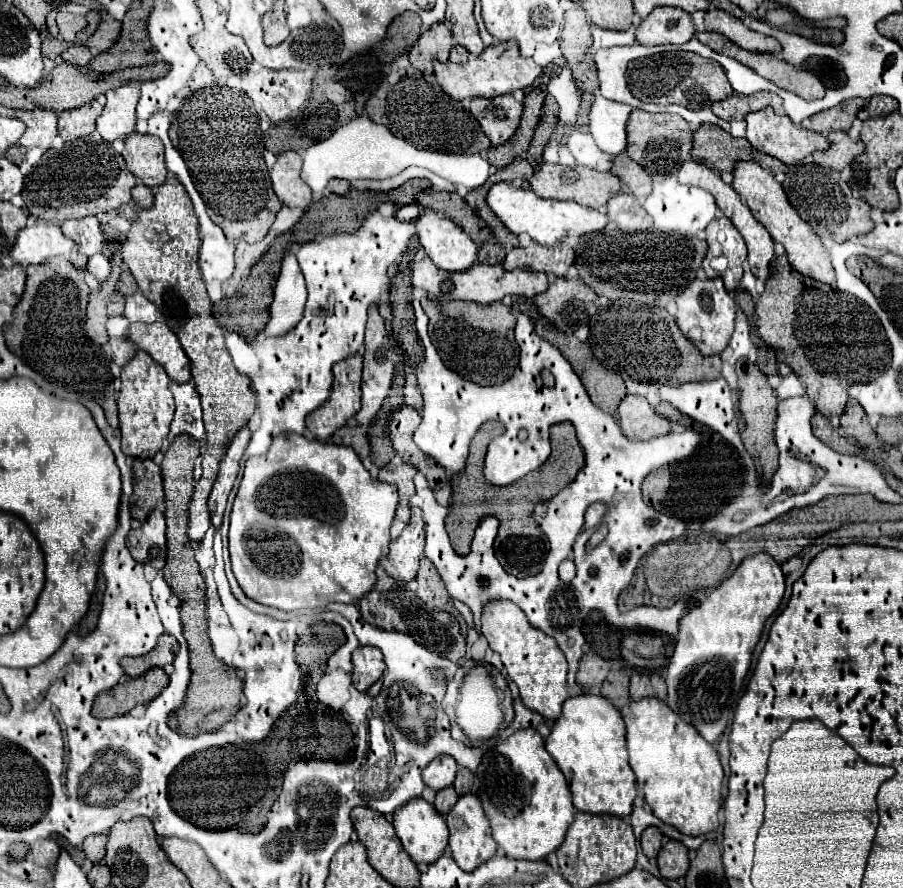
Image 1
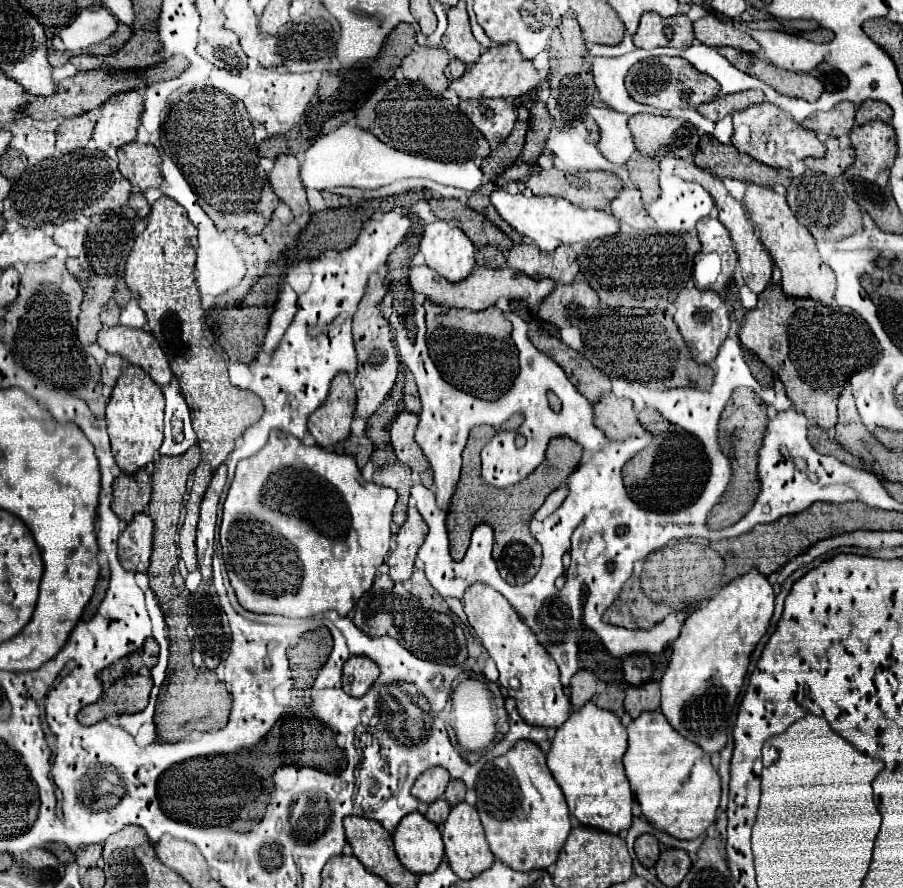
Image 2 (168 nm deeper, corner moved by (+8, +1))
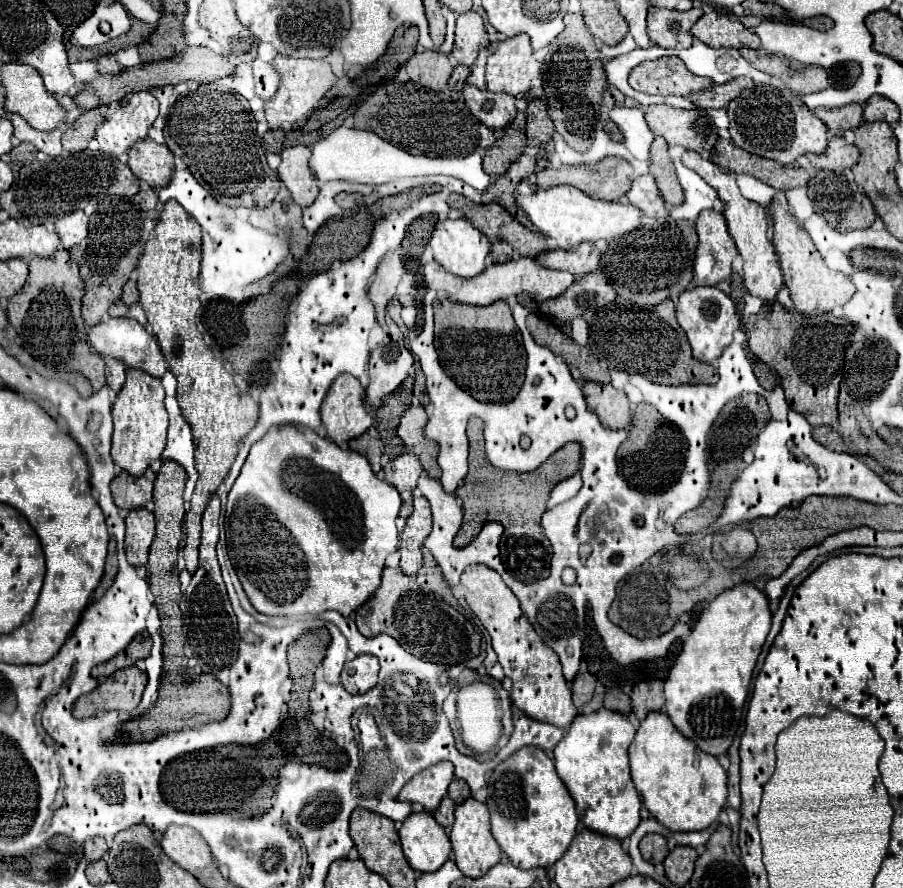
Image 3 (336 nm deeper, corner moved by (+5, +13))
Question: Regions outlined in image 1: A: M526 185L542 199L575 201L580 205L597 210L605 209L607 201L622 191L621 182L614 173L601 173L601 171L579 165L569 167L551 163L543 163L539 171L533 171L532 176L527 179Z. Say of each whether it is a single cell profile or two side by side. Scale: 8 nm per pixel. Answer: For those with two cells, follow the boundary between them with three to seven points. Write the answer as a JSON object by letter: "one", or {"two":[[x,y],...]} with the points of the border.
{"A":"one"}

